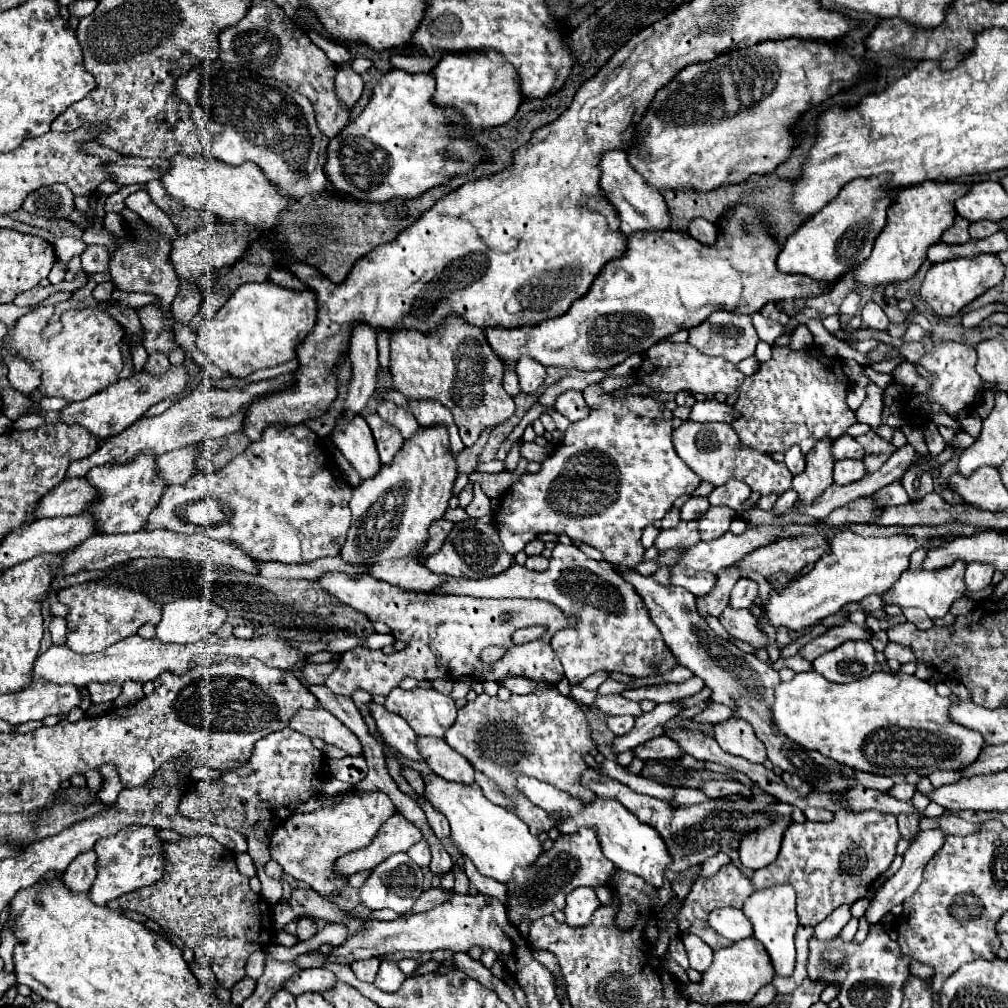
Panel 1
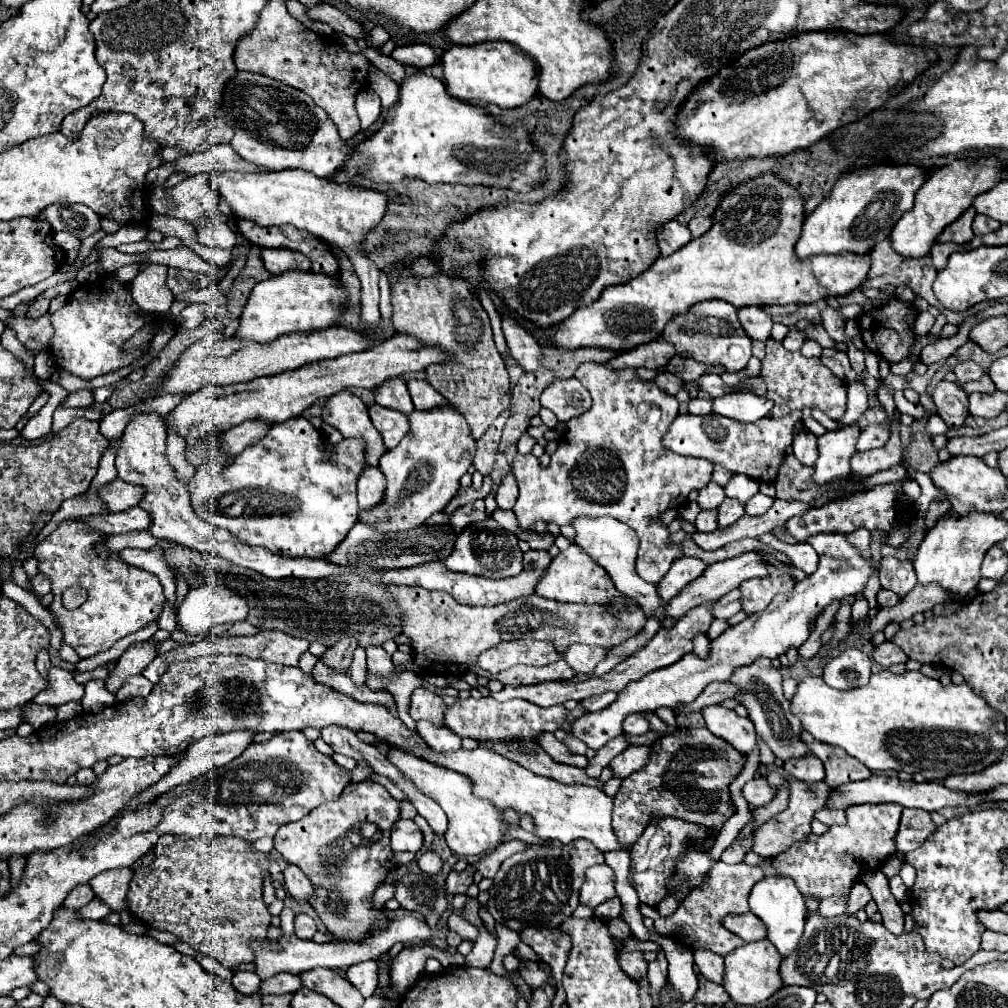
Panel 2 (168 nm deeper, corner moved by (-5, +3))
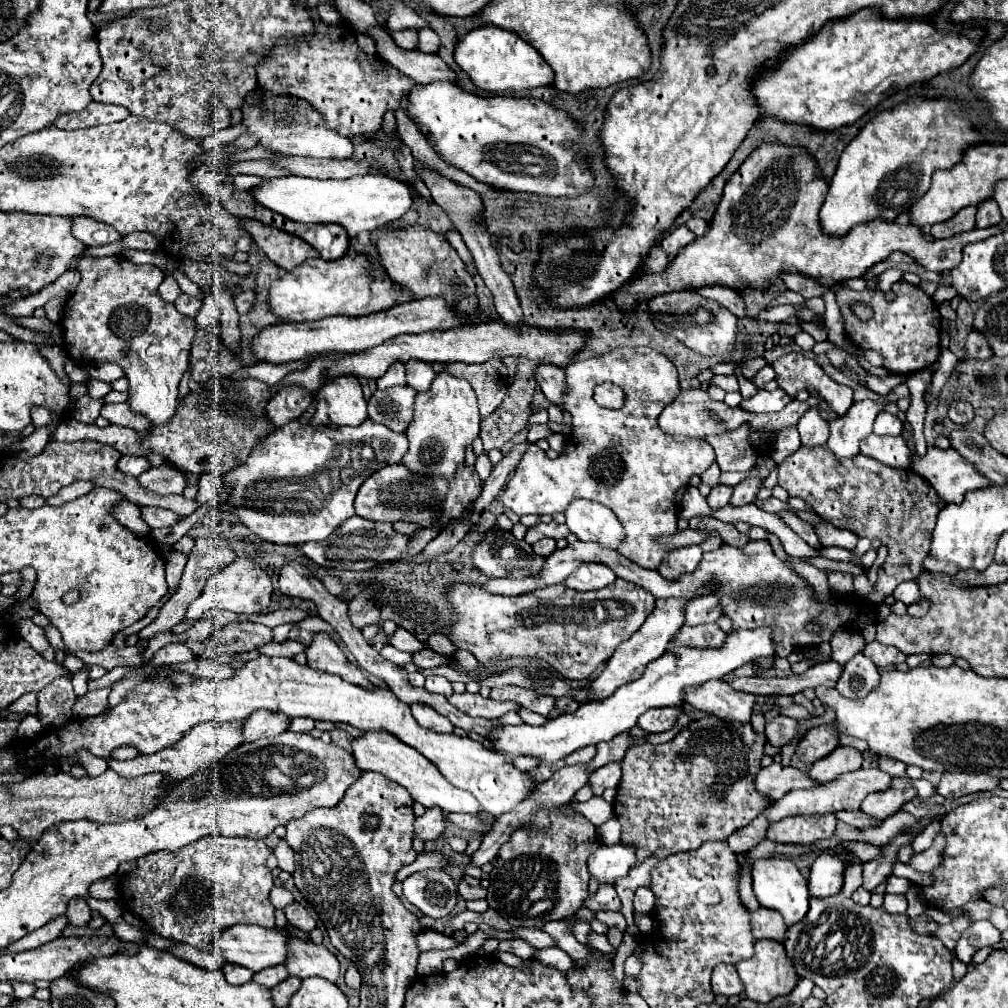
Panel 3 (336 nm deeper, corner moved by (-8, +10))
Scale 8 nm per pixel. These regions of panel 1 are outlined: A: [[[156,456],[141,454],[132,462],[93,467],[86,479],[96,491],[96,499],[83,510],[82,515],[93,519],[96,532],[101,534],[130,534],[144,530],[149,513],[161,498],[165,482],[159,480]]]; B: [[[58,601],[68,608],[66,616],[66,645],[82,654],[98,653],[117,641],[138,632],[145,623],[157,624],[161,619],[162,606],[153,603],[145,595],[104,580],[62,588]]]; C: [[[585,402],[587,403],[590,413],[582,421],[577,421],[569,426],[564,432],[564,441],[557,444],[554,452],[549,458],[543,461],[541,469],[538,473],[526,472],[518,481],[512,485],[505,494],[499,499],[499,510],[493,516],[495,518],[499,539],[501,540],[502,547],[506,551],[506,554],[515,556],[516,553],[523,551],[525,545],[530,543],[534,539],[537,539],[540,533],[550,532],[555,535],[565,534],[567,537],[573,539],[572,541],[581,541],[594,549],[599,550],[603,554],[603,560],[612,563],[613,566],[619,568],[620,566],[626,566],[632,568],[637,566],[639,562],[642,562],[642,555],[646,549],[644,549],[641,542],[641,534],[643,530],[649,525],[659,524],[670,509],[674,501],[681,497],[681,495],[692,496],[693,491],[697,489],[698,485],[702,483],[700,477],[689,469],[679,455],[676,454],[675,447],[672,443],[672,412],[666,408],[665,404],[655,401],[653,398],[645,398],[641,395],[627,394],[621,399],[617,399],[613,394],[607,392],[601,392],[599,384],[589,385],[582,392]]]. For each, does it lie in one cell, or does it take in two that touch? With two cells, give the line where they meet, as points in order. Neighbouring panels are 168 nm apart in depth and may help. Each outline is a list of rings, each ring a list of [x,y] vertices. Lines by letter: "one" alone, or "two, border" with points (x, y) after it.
A: one
B: one
C: one

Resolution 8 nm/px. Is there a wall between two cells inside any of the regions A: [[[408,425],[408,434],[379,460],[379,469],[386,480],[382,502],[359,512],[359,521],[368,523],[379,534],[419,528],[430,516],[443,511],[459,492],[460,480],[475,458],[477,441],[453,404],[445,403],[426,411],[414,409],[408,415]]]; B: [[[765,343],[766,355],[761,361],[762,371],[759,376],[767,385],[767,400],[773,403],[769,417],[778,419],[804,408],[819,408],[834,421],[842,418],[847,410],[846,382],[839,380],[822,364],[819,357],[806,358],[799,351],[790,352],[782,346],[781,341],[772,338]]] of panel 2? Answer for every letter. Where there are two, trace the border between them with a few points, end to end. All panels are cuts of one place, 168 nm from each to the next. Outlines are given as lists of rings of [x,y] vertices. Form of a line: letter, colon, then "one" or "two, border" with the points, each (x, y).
A: one
B: one

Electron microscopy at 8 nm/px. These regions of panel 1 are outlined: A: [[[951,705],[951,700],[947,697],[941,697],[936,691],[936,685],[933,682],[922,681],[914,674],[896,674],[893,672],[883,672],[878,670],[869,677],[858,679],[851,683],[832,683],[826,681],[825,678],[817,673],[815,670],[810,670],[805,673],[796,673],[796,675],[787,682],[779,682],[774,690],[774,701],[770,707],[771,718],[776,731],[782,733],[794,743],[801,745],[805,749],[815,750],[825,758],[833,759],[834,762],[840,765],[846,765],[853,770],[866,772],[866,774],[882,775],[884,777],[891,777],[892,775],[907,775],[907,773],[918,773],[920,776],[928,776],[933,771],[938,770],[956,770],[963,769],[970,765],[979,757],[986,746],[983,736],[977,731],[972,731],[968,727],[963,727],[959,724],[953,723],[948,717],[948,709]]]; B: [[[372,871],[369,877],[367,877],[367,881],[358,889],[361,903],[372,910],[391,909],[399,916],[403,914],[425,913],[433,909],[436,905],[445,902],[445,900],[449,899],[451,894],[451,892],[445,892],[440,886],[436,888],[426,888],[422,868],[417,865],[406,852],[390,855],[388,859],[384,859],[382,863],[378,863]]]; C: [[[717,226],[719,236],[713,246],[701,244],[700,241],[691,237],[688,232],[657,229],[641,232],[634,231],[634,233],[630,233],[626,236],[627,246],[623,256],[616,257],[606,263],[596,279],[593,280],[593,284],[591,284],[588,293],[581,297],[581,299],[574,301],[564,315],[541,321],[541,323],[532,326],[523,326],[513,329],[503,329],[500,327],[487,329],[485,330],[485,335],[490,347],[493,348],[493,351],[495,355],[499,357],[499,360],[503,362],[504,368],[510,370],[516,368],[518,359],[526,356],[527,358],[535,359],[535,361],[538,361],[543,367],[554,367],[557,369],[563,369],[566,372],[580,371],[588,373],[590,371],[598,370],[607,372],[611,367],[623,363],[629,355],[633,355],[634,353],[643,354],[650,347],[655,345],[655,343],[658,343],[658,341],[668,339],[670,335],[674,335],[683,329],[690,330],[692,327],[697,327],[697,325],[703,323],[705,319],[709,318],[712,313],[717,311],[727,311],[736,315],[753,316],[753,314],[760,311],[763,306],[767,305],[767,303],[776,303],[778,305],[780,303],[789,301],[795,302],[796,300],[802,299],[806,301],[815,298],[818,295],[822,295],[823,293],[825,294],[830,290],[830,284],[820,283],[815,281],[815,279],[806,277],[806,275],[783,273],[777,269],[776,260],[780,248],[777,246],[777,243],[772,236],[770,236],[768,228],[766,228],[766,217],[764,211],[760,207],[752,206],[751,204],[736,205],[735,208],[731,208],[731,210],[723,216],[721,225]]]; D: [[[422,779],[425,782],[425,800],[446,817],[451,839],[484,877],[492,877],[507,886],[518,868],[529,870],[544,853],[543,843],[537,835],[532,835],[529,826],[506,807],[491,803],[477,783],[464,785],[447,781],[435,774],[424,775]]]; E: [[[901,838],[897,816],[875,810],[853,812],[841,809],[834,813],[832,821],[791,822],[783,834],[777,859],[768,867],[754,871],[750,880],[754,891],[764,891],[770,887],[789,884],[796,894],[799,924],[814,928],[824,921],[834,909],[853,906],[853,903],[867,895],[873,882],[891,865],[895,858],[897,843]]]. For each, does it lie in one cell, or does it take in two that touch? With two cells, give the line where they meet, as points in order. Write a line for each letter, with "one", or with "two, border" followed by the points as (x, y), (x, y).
A: one
B: two, border (425, 887), (415, 900), (407, 913)
C: one
D: one
E: one

